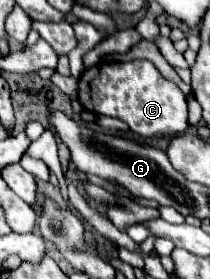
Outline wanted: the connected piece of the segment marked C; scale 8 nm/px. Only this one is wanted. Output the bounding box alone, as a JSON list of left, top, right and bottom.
[78,60,188,138]

